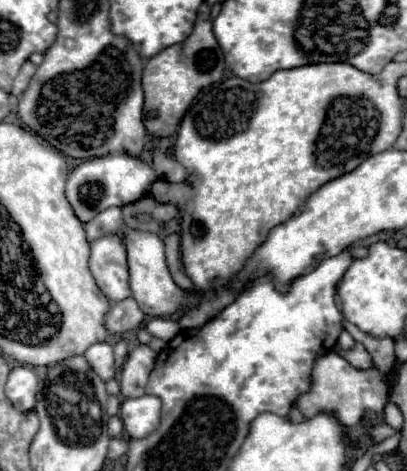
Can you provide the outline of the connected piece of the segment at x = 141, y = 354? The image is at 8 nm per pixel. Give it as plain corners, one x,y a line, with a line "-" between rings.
140,344
130,352
120,372
120,386
122,386
124,398
138,398
146,394
144,388
148,382
148,374
156,364
156,356
158,354
146,344

